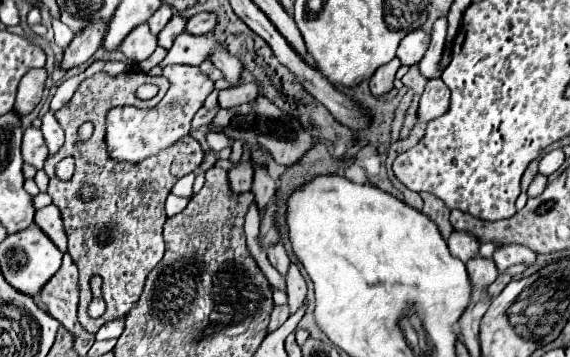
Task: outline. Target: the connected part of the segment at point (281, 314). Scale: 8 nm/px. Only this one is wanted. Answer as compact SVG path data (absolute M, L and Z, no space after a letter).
M287 305L274 306L274 309L270 316L268 325L268 333L273 332L279 328L289 318L290 312Z

